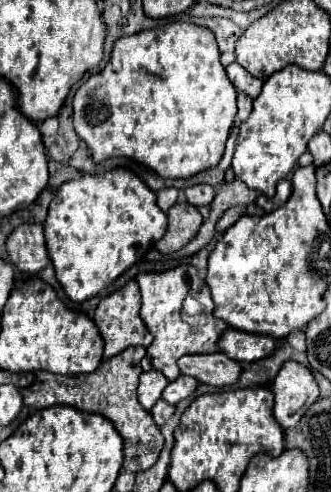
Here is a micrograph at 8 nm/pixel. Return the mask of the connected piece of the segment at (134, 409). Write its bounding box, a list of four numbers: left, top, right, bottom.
[20,346,164,472]

